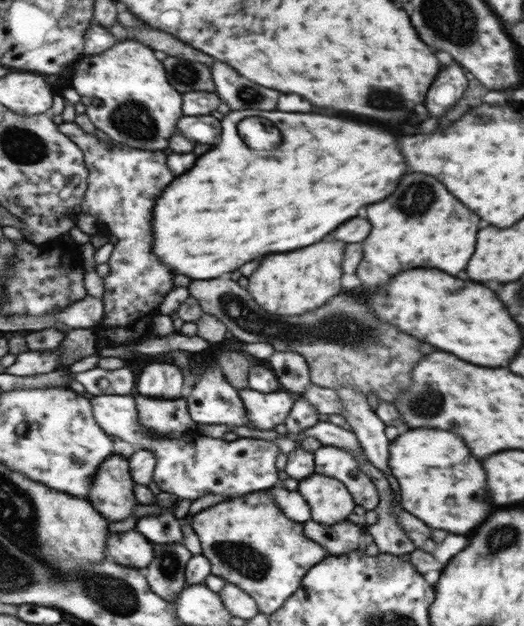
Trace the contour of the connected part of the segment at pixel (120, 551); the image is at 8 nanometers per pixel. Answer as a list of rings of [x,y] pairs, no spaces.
[[[135,528],[125,532],[111,532],[108,554],[123,566],[144,570],[155,560],[155,547],[143,533]]]

